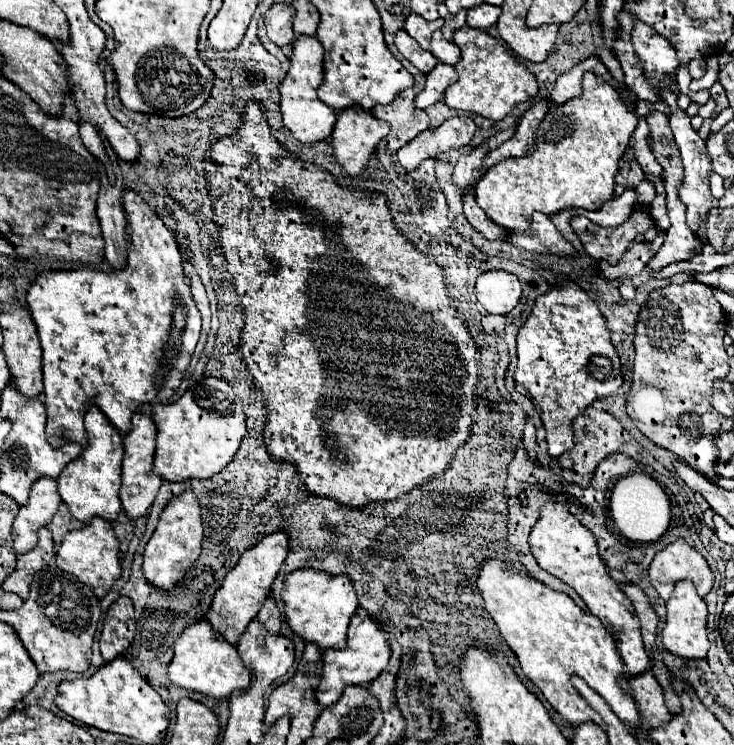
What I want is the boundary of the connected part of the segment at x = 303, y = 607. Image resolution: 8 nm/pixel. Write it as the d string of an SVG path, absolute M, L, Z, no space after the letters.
M297 569L297 571L293 571L285 577L283 591L281 591L281 601L283 601L283 607L285 607L287 625L291 627L291 631L295 635L305 639L307 643L315 643L323 651L325 649L345 649L347 625L349 625L353 613L359 607L353 585L351 585L351 579L347 575L329 575L329 573L315 571L315 569Z

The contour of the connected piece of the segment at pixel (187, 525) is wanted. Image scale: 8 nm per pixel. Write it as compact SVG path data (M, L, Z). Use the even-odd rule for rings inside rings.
M193 487L185 489L181 495L173 497L161 517L159 523L145 547L143 555L143 575L161 589L171 589L179 579L191 569L191 565L201 553L203 541L203 521L201 521L201 505Z

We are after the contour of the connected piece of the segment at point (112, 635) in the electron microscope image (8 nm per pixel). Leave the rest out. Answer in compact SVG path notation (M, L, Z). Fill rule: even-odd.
M119 597L107 613L101 631L101 655L107 661L121 655L135 639L135 617L133 603L129 597Z

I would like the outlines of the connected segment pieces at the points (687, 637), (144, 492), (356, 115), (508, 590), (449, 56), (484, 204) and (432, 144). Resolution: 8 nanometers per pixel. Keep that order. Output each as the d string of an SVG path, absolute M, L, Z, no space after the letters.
M681 581L675 585L675 591L671 599L667 601L667 617L665 627L661 631L663 645L683 659L699 659L705 657L709 651L709 639L707 639L707 605L693 589L693 583Z
M135 413L131 419L133 427L131 431L123 437L123 447L125 447L125 459L123 459L123 471L121 471L121 505L129 521L139 519L141 515L147 515L151 503L155 501L155 495L163 483L159 475L153 473L153 453L155 453L155 423L151 417Z
M351 105L343 111L339 111L333 133L331 133L331 147L333 147L333 157L337 159L339 165L343 165L343 169L349 175L361 175L361 171L365 169L369 157L373 155L377 143L389 133L389 125L387 121L375 119L369 111L359 109L359 105Z
M483 559L479 563L477 587L485 599L485 609L497 623L507 645L517 655L525 677L539 687L539 691L563 719L567 719L571 725L595 721L603 727L601 717L585 703L585 699L581 699L569 681L571 675L577 673L611 705L613 713L621 721L629 723L631 727L639 727L635 701L631 695L623 693L617 683L619 675L623 673L623 661L615 639L607 633L597 617L583 611L567 593L553 591L531 575L521 575L499 559Z
M439 31L433 33L429 51L431 51L441 63L447 63L447 65L457 65L459 59L461 59L459 47L457 47L453 41L447 41Z
M585 75L581 97L553 107L541 121L535 149L525 157L499 161L475 183L477 205L491 221L509 231L525 231L535 211L545 215L569 207L597 211L613 197L619 159L635 127L637 117L623 107L619 93L603 77Z
M453 117L447 119L437 129L427 129L419 133L413 141L399 149L399 163L405 169L417 169L421 161L429 157L437 157L439 153L461 149L471 143L477 127L469 117Z

